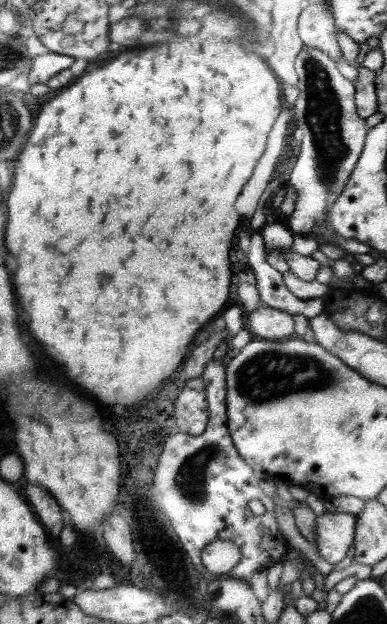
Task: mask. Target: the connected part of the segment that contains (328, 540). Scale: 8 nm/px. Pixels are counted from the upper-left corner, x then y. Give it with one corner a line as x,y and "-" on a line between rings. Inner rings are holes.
326,511
317,517
315,542
320,556
330,564
338,564
350,550
355,537
357,516

